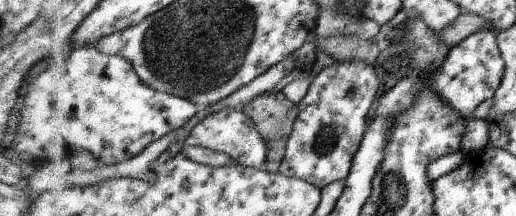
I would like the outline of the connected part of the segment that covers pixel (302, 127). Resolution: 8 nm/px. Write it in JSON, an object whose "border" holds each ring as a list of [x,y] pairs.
{"border":[[[364,59],[342,60],[339,64],[327,66],[310,82],[308,93],[300,102],[301,114],[296,122],[296,129],[288,144],[288,153],[282,165],[282,173],[291,178],[301,178],[322,189],[335,181],[346,180],[353,154],[360,148],[359,142],[364,138],[363,132],[367,128],[367,110],[371,108],[375,94],[379,90],[379,78],[373,66],[365,64]]]}

